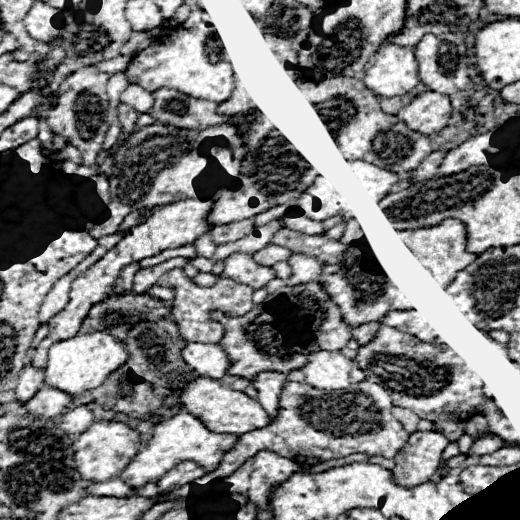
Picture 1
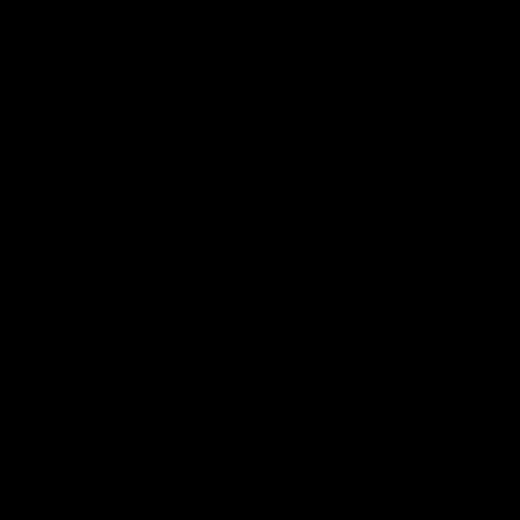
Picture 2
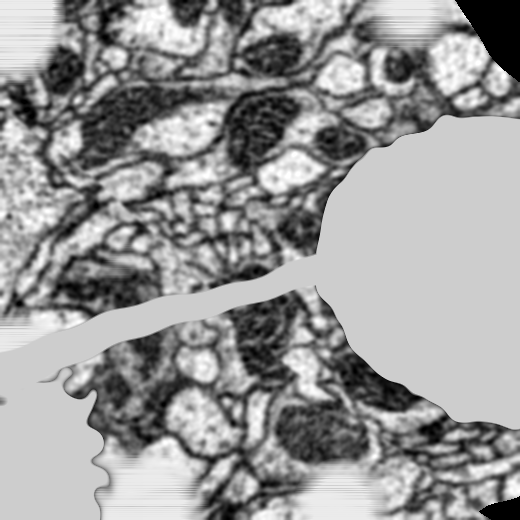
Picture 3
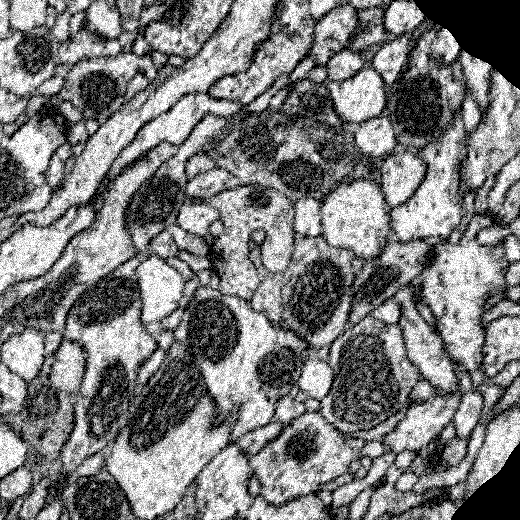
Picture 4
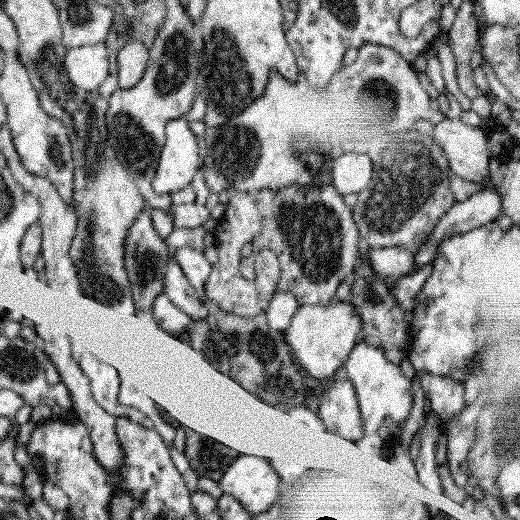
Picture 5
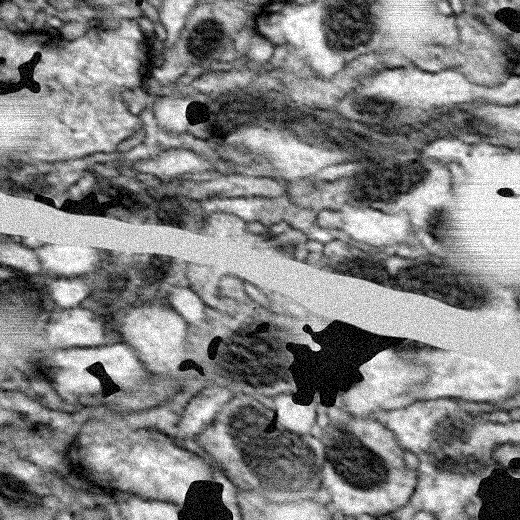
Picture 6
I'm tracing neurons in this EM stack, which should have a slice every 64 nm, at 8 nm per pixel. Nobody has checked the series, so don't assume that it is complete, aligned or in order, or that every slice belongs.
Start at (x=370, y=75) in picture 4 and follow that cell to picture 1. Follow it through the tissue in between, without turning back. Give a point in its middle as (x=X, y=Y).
(x=83, y=364)

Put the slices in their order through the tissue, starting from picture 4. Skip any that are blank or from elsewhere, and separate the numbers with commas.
4, 5, 6, 3, 1

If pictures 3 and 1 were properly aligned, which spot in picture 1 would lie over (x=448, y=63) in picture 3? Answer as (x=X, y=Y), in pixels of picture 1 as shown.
(x=494, y=53)

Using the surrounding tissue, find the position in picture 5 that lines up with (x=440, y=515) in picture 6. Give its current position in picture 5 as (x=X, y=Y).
(x=396, y=13)

